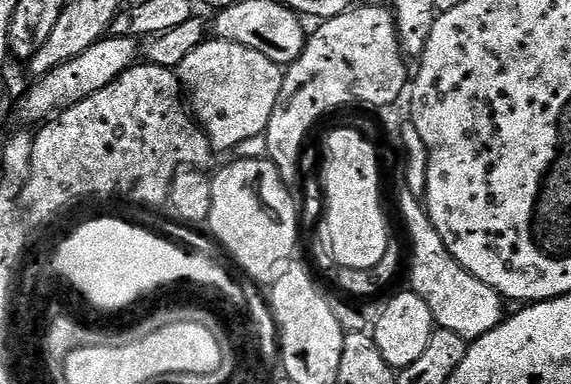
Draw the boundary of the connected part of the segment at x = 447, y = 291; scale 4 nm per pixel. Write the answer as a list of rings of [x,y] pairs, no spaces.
[[[402,188],[399,205],[413,243],[413,271],[411,273],[412,292],[420,295],[428,303],[433,312],[434,322],[447,331],[455,331],[455,335],[463,335],[472,343],[478,337],[487,335],[496,325],[501,324],[507,316],[506,302],[501,294],[471,275],[454,259],[451,251],[443,243],[439,231],[431,223],[425,221],[429,213],[424,209],[422,200]]]

